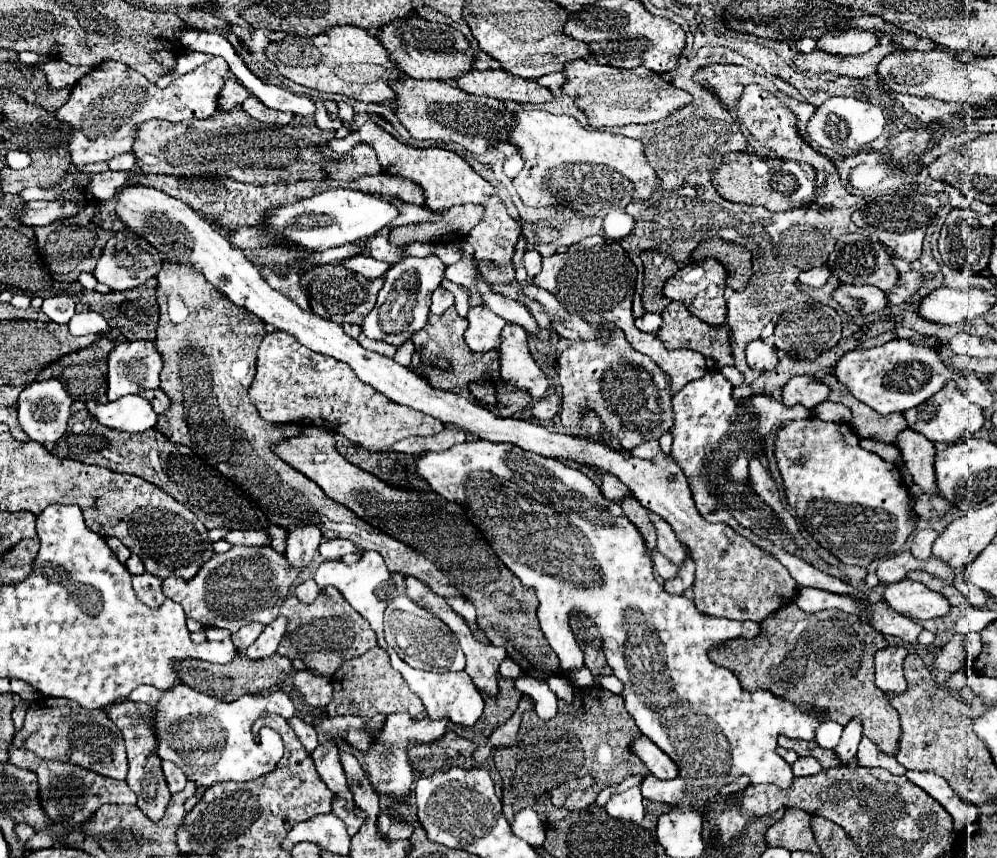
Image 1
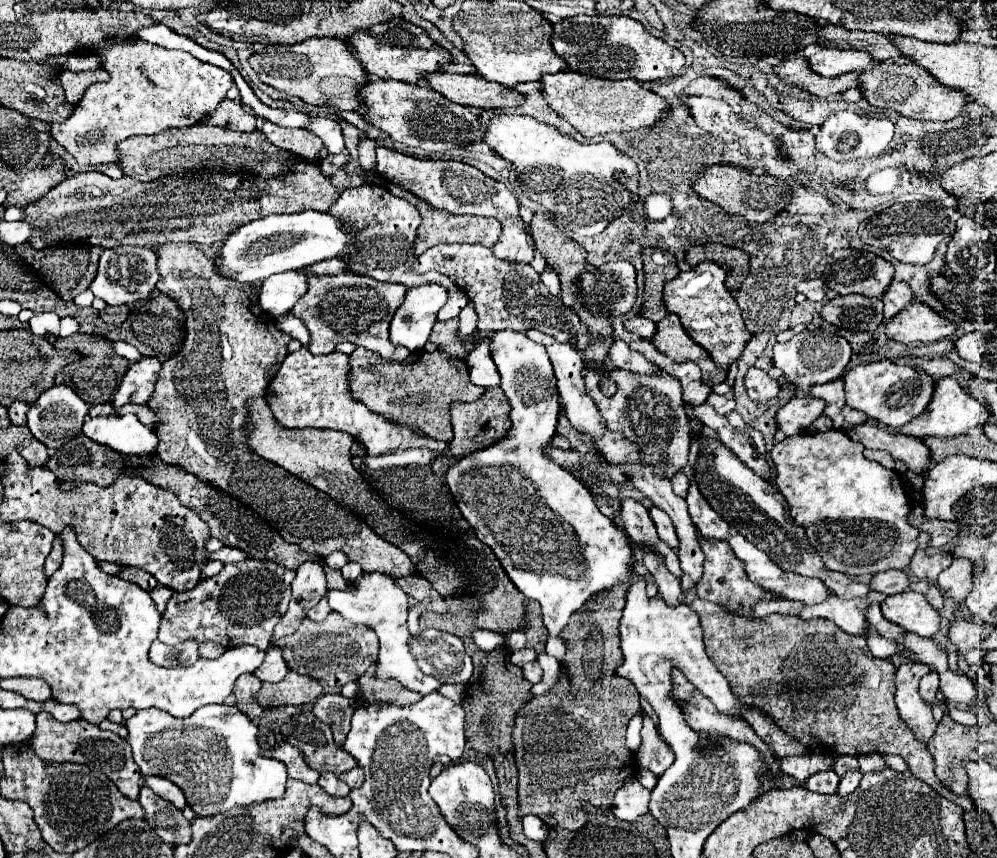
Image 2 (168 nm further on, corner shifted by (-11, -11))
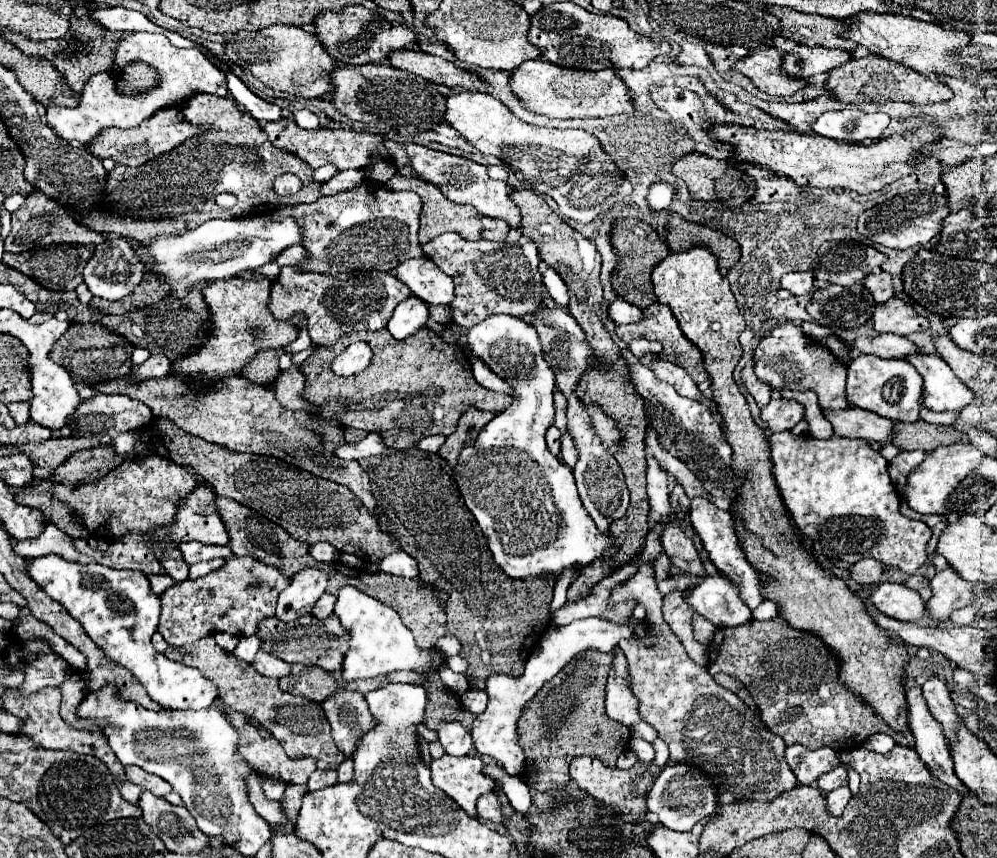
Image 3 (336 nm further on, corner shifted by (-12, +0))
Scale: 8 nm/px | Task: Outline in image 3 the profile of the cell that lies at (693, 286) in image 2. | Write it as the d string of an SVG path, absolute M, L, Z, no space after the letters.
M693 247L689 251L671 253L669 257L665 257L653 269L651 277L653 277L653 291L657 295L657 301L671 307L671 311L677 317L679 327L685 333L685 337L689 341L693 341L703 353L705 369L707 369L707 373L711 377L711 383L713 383L713 401L719 405L719 413L721 413L721 417L725 421L725 425L723 425L725 437L727 437L729 445L735 451L733 453L733 467L737 471L741 469L741 471L747 473L747 481L741 487L741 495L737 497L737 503L733 505L733 519L735 519L735 529L739 533L741 545L743 545L743 549L747 553L747 559L753 561L753 565L761 573L767 573L771 577L771 585L763 589L765 599L771 599L775 603L779 603L779 613L789 621L791 627L813 631L833 651L837 651L837 655L841 657L839 679L845 681L853 693L863 695L863 699L881 717L885 717L889 727L893 727L897 731L903 731L907 727L907 703L905 703L905 691L903 691L903 685L901 685L901 675L905 671L905 663L909 661L907 651L905 651L905 647L903 647L903 643L899 639L895 639L889 633L885 633L869 617L869 613L865 611L863 601L859 597L855 597L853 591L843 581L831 577L829 573L825 573L817 565L813 555L801 545L799 537L795 535L795 529L791 525L791 519L787 515L783 499L781 499L781 495L777 491L777 485L773 481L767 437L763 435L763 431L751 419L747 401L745 401L743 393L739 391L739 385L733 379L733 371L735 371L735 367L737 367L737 363L739 363L739 359L743 355L743 349L741 349L741 343L739 343L739 335L745 331L745 319L739 313L739 307L737 307L737 301L733 297L729 281L719 273L717 259L705 247Z

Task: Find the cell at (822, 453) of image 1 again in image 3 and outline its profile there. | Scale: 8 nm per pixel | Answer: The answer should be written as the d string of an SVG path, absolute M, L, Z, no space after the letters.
M781 431L781 433L773 433L769 437L769 447L771 447L771 461L773 461L773 475L777 479L777 485L779 485L779 493L783 497L783 503L785 507L789 509L795 525L799 527L799 531L803 535L807 535L809 539L813 539L813 551L817 555L823 555L831 561L847 561L847 563L857 563L865 557L873 557L877 561L883 561L885 565L889 567L899 567L901 571L913 575L917 573L917 569L927 561L927 543L931 539L931 527L927 527L923 521L913 521L913 519L907 519L899 513L899 493L895 489L895 485L891 483L889 479L889 471L887 471L887 461L871 449L871 443L869 441L857 441L857 439L847 439L847 437L829 437L829 439L817 439L813 435L793 435L791 431Z

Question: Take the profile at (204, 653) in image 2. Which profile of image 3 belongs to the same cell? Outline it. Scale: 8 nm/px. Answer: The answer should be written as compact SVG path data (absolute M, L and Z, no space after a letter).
M205 637L201 641L195 641L193 645L185 647L171 647L165 653L173 661L181 661L185 665L197 667L201 673L205 673L207 679L211 679L219 689L219 699L223 705L233 707L239 713L245 713L247 717L253 717L257 723L261 723L265 729L271 731L271 735L285 747L289 757L313 757L317 761L319 769L337 769L345 755L337 749L331 735L331 725L325 719L325 713L319 703L313 703L305 697L297 697L291 693L283 693L279 689L279 683L269 677L261 677L253 665L245 661L237 661L233 655L225 653L213 637Z

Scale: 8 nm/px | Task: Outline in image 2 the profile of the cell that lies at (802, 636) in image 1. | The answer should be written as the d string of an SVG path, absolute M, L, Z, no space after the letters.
M696 598L690 608L698 614L702 630L706 654L718 668L718 672L728 680L732 692L746 706L756 706L768 712L776 726L784 730L788 736L796 738L802 746L812 748L814 744L830 750L828 754L898 754L906 760L912 774L926 784L930 784L938 794L956 802L962 810L974 810L972 798L958 796L950 792L934 774L934 760L930 752L912 736L912 730L900 720L896 702L894 702L894 674L896 668L888 660L874 658L866 646L866 640L860 636L846 634L834 622L824 618L802 620L796 616L772 614L768 620L750 620L744 616L734 616L724 612L722 606Z

